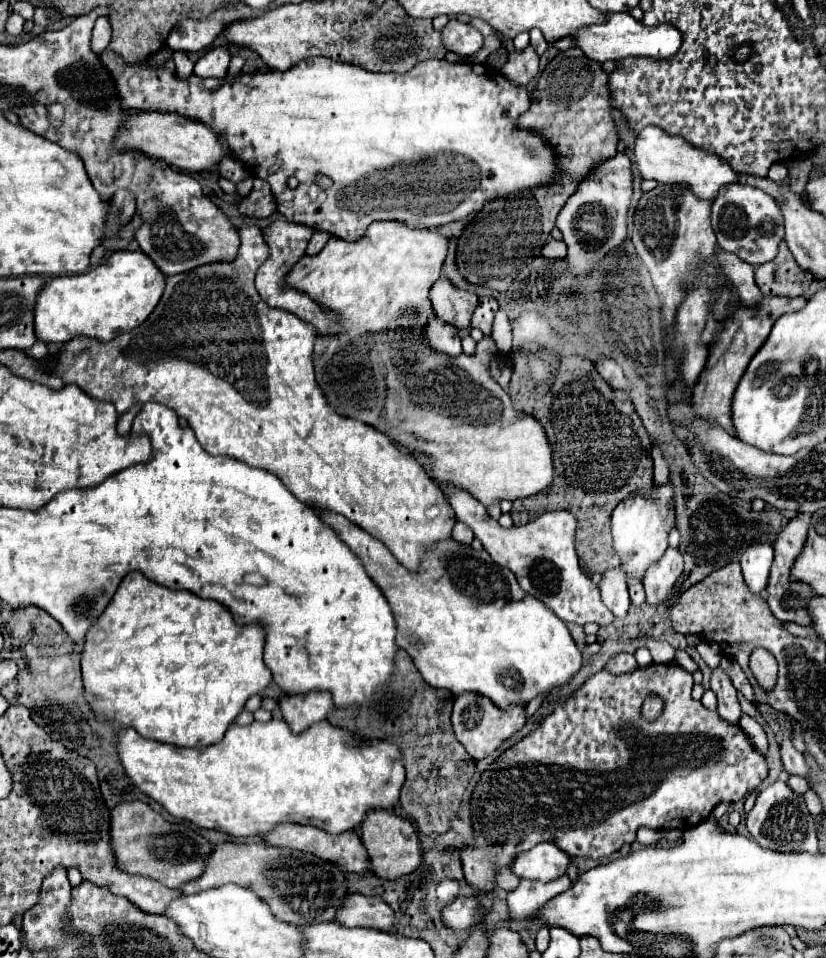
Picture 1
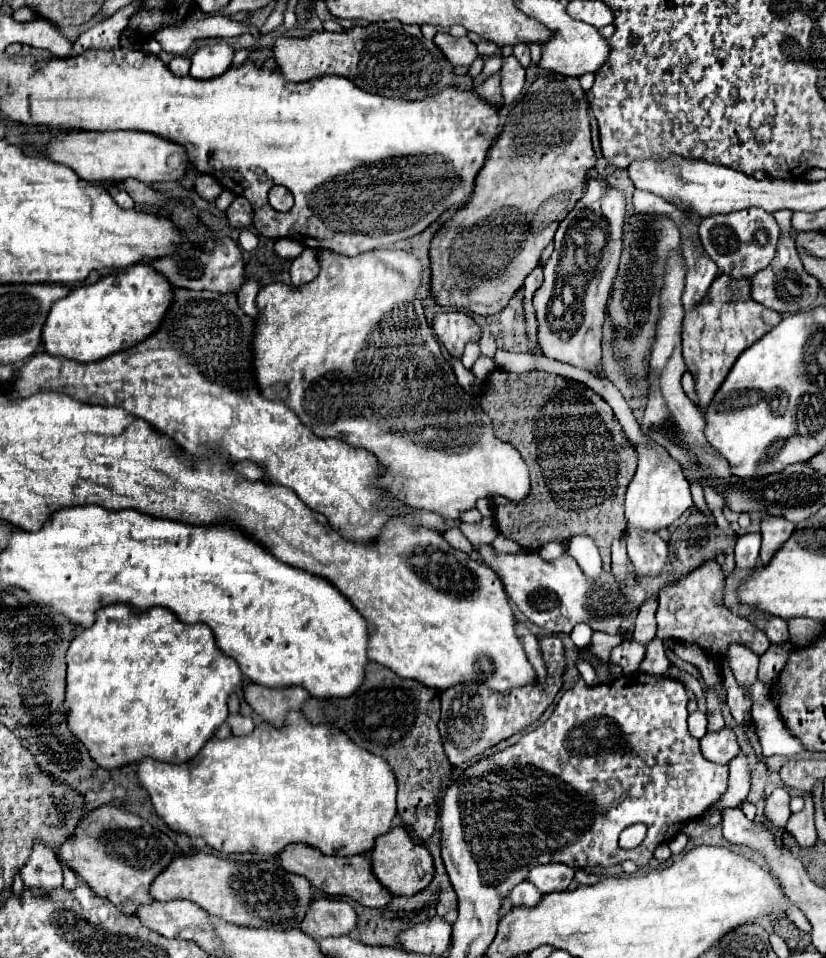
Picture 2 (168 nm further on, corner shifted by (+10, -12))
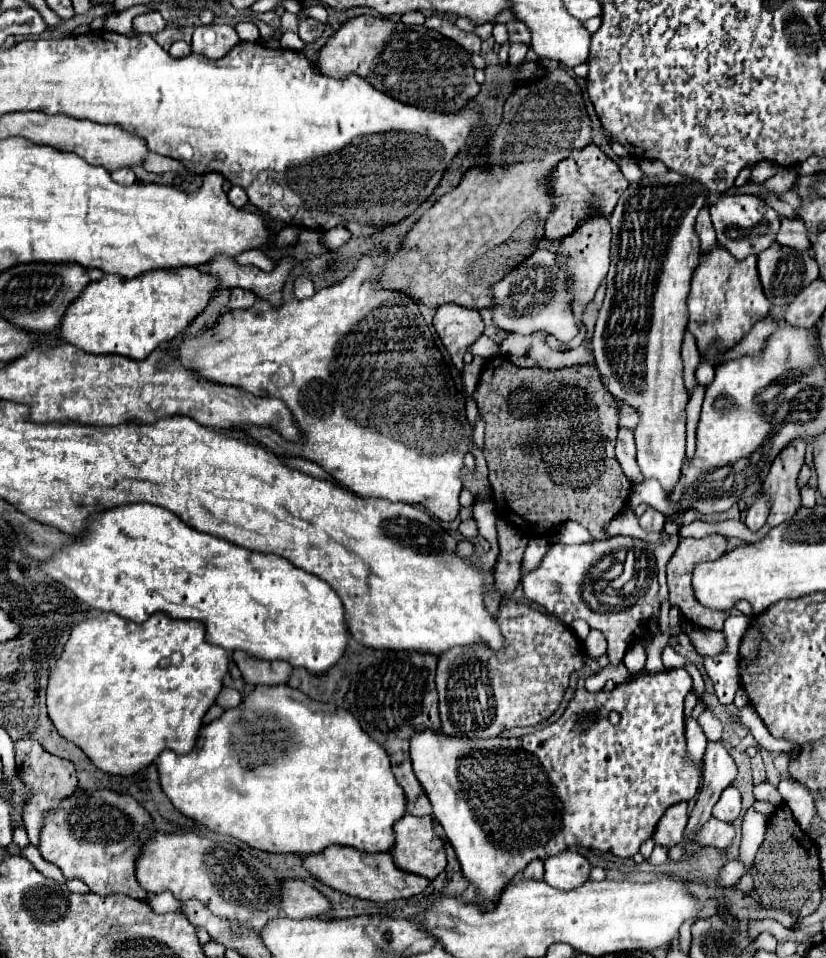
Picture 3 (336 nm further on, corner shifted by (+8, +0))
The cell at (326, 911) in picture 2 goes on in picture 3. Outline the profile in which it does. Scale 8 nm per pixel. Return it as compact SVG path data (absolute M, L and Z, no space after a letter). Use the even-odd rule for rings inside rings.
M286 879L284 881L284 903L282 913L292 919L320 917L334 909L330 899L322 895L316 887L304 883L302 879Z

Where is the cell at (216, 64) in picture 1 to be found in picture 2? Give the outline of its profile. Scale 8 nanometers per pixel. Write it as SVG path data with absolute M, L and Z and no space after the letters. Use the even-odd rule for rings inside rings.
M210 41L196 49L192 55L190 75L196 79L212 79L222 75L232 65L234 49L224 41Z

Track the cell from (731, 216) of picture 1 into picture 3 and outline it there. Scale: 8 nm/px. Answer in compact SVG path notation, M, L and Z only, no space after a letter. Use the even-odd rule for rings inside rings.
M724 195L710 207L712 225L718 237L718 243L738 261L748 255L760 255L776 241L780 229L780 215L756 195Z

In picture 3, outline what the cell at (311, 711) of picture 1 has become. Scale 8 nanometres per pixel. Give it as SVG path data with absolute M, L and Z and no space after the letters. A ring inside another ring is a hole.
M242 651L234 653L234 661L242 671L242 679L252 687L282 685L282 683L288 683L292 675L292 667L288 663L260 663L260 659L252 659Z

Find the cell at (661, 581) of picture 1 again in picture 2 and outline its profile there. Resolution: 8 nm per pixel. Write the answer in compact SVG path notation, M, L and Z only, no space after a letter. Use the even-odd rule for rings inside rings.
M626 531L626 541L638 577L654 577L668 569L668 545L660 535L638 535L638 531Z

